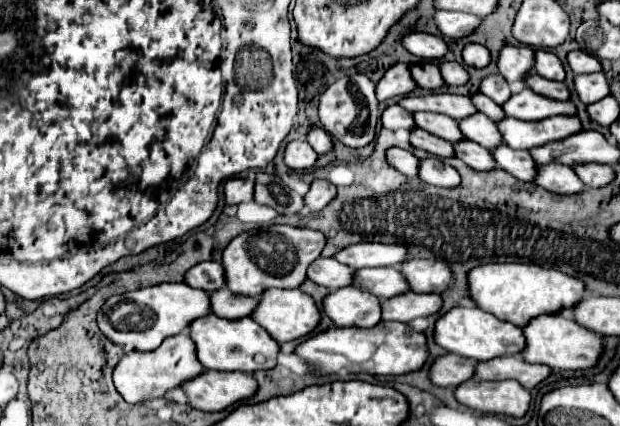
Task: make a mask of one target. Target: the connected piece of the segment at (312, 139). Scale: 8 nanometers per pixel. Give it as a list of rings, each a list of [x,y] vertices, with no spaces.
[[[313,129],[313,131],[309,131],[309,133],[307,133],[307,143],[309,143],[319,155],[329,153],[329,151],[333,149],[333,139],[331,139],[331,135],[329,135],[325,129]]]

